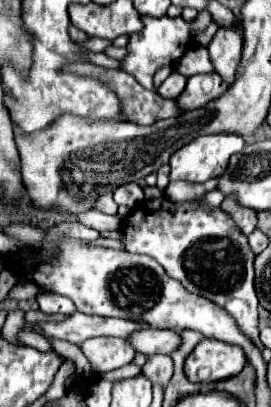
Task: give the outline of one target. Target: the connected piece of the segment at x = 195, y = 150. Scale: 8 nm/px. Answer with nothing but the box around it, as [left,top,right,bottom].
[169,133,245,183]

